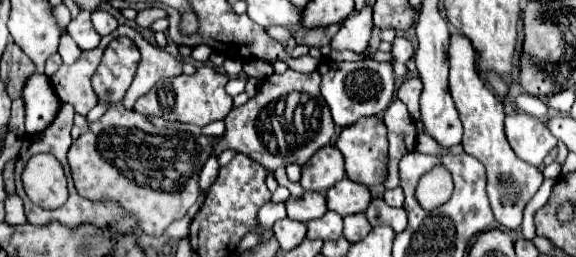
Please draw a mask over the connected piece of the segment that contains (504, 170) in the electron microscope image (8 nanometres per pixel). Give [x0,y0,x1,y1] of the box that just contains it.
[448,33,544,229]

